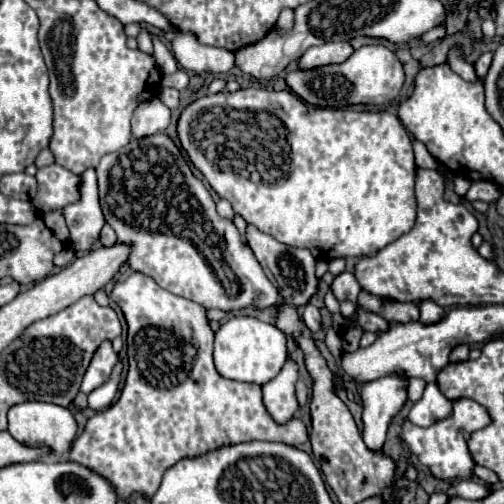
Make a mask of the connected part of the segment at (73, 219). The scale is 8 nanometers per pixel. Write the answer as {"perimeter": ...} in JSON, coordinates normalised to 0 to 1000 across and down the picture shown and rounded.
{"perimeter":[[[171,335],[163,343],[159,367],[159,399],[127,411],[131,446],[139,454],[143,490],[151,498],[179,498],[198,470],[206,450],[206,427],[194,399],[194,367],[190,367],[190,335]]]}

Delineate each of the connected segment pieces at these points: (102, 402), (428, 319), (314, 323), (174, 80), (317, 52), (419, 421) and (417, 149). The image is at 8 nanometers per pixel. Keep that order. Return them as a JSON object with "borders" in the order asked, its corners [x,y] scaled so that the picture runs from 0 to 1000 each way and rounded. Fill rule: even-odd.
{"borders":[[[[238,724],[226,732],[222,748],[194,772],[187,772],[179,784],[175,784],[175,808],[179,812],[210,812],[222,804],[226,788],[230,788],[230,776],[234,776],[234,756],[238,756]]],[[[845,597],[845,601],[833,605],[833,633],[829,637],[841,641],[841,645],[861,645],[861,641],[877,637],[881,625],[885,625],[885,617],[877,609],[869,609],[865,601]]],[[[607,605],[607,609],[603,609],[599,633],[603,633],[603,641],[615,649],[615,657],[623,657],[623,661],[635,661],[635,657],[643,657],[643,649],[639,649],[639,629],[635,629],[635,617],[631,617],[623,605]]],[[[353,137],[349,145],[325,153],[325,157],[321,157],[321,169],[345,173],[345,177],[361,181],[361,177],[369,177],[369,169],[373,169],[373,145],[365,141],[365,137]]],[[[651,85],[635,93],[615,93],[591,121],[591,137],[615,141],[639,129],[659,129],[659,125],[683,125],[698,109],[694,85]]],[[[849,760],[837,792],[821,800],[821,808],[813,812],[810,831],[829,847],[853,847],[857,839],[889,827],[893,815],[897,815],[897,796],[889,796],[873,780],[865,760]]],[[[821,280],[821,312],[829,335],[869,335],[869,319],[849,304],[849,296],[833,280]]]]}

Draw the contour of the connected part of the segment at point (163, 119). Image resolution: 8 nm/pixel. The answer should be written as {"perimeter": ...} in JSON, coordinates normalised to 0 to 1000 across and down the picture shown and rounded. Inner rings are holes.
{"perimeter":[[[302,192],[270,212],[262,228],[262,272],[270,276],[298,272],[321,264],[333,248],[337,248],[333,212],[313,192]]]}

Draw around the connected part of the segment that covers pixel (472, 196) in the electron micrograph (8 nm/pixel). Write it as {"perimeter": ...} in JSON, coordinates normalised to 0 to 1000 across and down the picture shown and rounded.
{"perimeter":[[[940,359],[925,383],[925,395],[929,399],[944,399],[944,395],[956,395],[956,399],[988,399],[996,387],[992,379],[992,367],[984,363],[968,363],[968,359]]]}

